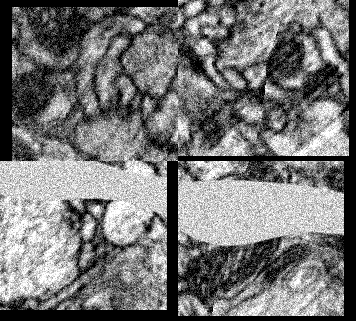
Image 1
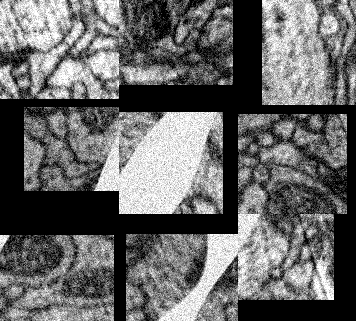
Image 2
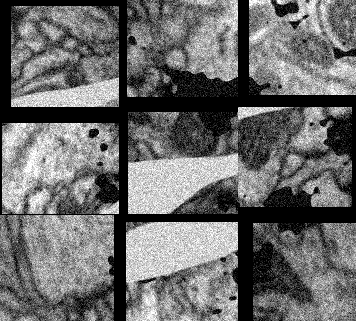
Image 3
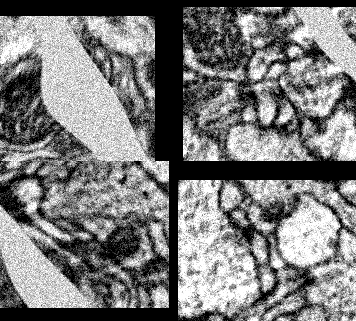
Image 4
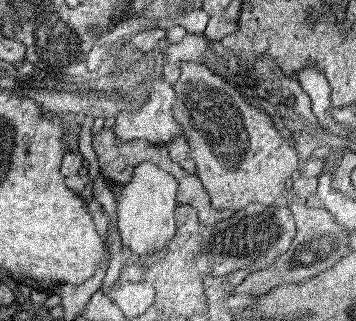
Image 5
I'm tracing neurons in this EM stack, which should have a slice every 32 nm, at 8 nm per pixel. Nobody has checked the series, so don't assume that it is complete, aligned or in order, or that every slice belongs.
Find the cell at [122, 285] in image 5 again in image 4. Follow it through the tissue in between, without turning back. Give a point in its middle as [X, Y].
[312, 318]

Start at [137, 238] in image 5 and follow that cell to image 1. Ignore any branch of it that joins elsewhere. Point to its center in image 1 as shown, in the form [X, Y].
[127, 216]

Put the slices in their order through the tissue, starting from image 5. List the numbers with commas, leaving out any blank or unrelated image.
5, 2, 3, 4, 1

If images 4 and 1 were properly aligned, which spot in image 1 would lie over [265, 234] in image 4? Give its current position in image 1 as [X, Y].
[96, 215]

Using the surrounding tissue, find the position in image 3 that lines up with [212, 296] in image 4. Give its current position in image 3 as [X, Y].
[68, 274]

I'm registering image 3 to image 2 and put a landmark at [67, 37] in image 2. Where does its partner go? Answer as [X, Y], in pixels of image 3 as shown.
[34, 291]

